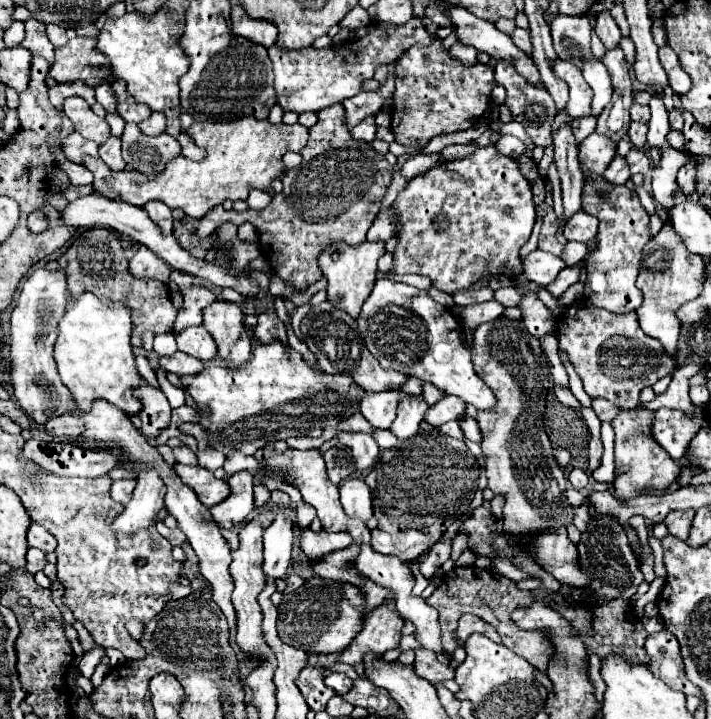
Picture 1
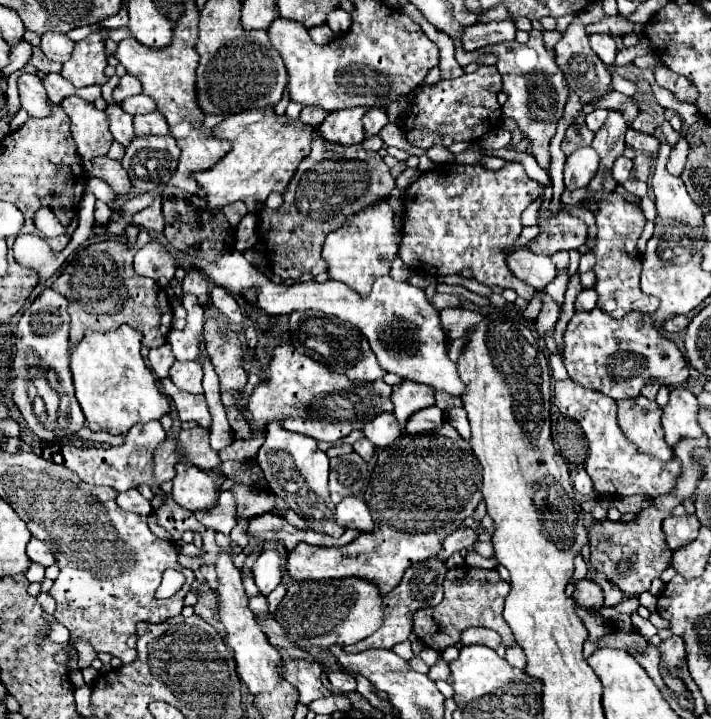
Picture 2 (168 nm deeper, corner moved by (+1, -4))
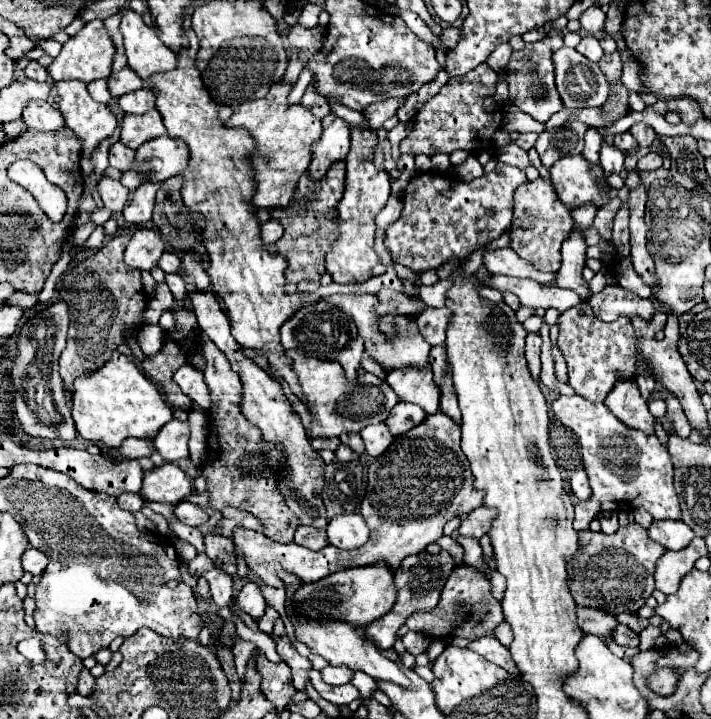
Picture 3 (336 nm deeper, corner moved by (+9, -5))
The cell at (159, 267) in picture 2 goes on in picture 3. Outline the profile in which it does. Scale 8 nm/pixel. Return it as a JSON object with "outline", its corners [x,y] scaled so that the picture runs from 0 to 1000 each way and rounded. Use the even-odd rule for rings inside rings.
{"outline":[[[194,317],[174,350],[174,364],[191,376],[214,376],[231,350],[228,331],[211,317]]]}

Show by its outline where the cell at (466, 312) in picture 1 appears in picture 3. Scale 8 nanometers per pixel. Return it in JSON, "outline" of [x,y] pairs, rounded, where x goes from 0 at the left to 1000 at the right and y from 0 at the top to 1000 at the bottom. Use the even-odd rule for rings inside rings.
{"outline":[[[599,428],[585,445],[588,445],[588,459],[591,465],[608,478],[624,478],[627,470],[627,453],[633,445],[633,434],[630,428]]]}

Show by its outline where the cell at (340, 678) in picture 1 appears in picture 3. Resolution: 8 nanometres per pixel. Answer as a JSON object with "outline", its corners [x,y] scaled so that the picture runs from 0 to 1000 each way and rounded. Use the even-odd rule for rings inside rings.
{"outline":[[[459,926],[453,932],[453,946],[459,951],[470,951],[470,954],[478,954],[478,951],[489,951],[495,946],[495,932],[492,929],[484,929],[484,926]]]}

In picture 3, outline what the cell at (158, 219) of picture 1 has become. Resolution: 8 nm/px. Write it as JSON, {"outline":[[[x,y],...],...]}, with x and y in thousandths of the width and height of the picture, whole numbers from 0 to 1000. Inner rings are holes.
{"outline":[[[200,256],[197,261],[188,264],[186,278],[177,284],[177,289],[172,292],[174,306],[180,312],[208,312],[214,306],[214,292],[217,292],[217,273],[219,264],[225,259],[222,256]]]}

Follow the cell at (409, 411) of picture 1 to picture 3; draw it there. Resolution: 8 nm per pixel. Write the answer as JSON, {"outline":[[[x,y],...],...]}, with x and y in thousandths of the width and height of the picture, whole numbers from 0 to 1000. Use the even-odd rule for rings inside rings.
{"outline":[[[605,509],[596,515],[588,512],[554,515],[543,523],[543,531],[551,537],[551,542],[565,559],[588,562],[599,576],[610,576],[616,570],[619,545],[608,529]]]}

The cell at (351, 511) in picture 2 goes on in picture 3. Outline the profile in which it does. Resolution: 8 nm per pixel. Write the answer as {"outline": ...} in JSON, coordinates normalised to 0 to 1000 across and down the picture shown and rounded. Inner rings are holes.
{"outline":[[[495,712],[495,715],[478,715],[464,723],[461,729],[461,754],[484,762],[484,765],[498,765],[512,759],[520,751],[520,734],[515,732],[515,723],[509,715]]]}

